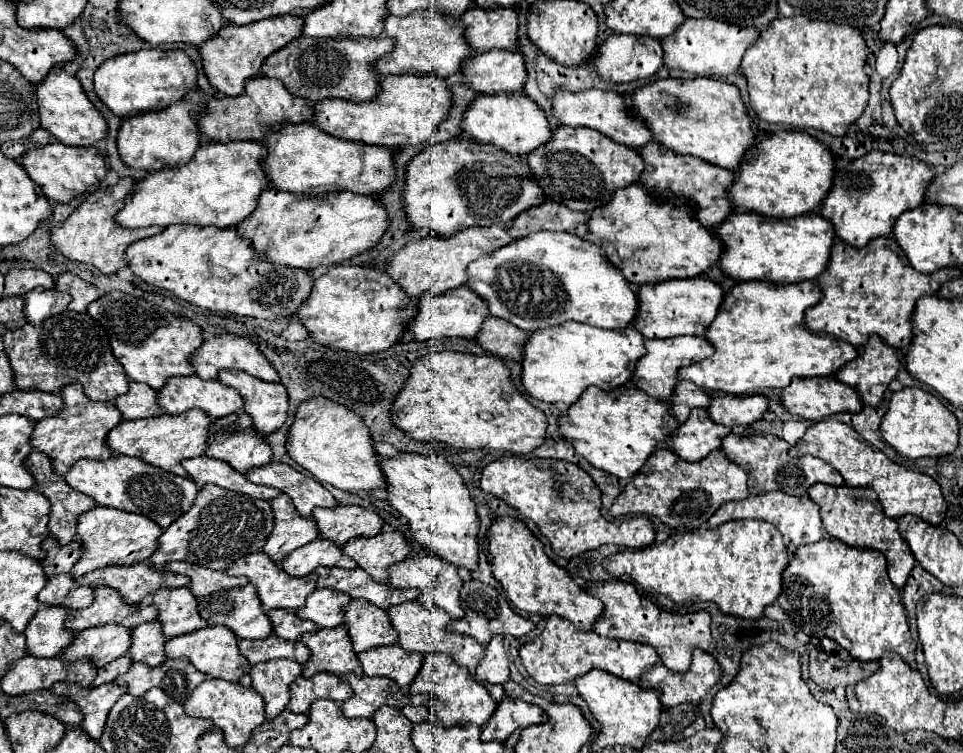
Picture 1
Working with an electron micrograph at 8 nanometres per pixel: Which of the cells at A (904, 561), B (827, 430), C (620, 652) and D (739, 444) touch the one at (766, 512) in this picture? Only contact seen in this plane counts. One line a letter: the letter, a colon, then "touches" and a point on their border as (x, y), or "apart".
A: touches (819, 513)
B: apart
C: apart
D: touches (779, 490)

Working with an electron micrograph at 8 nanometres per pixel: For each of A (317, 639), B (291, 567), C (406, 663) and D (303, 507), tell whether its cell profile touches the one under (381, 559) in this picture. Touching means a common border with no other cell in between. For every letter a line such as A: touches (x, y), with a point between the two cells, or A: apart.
A: apart
B: touches (348, 556)
C: apart
D: apart

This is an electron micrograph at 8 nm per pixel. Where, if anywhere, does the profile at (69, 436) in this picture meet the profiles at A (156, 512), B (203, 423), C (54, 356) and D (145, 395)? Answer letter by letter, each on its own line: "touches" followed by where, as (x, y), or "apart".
A: touches (87, 458)
B: touches (108, 434)
C: touches (85, 394)
D: touches (118, 410)

